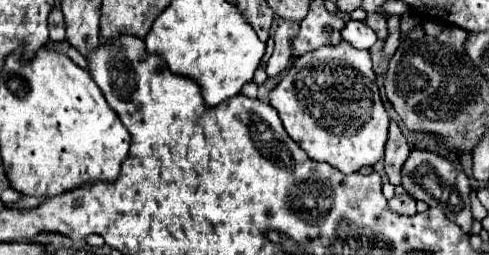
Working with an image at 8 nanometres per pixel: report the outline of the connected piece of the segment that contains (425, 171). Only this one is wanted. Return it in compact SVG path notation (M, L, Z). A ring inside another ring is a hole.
M413 150L401 168L401 186L415 200L425 200L431 208L441 208L447 214L447 218L451 218L451 222L461 226L461 230L471 232L471 224L473 224L471 202L469 202L471 180L449 158L429 150Z

